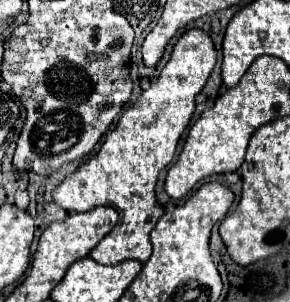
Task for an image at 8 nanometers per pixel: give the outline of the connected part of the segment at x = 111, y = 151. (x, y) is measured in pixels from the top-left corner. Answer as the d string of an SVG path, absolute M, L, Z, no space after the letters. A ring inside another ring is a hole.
M198 28L186 30L176 42L156 84L144 90L140 100L122 114L116 128L104 138L98 154L80 164L76 172L54 188L54 202L68 212L86 212L96 206L112 206L118 210L118 224L90 252L96 262L118 264L128 258L146 262L150 258L150 232L164 214L156 202L154 186L160 170L174 158L176 144L194 114L194 98L204 88L214 64L216 50L210 36Z

